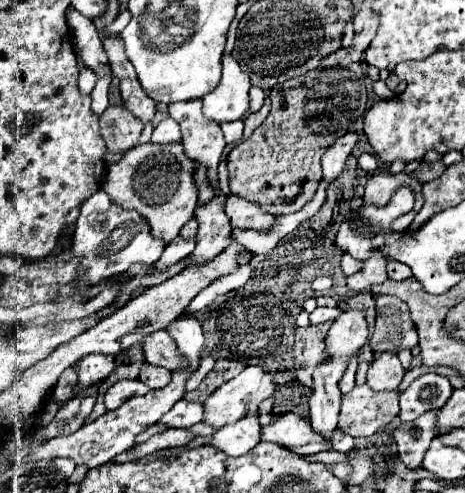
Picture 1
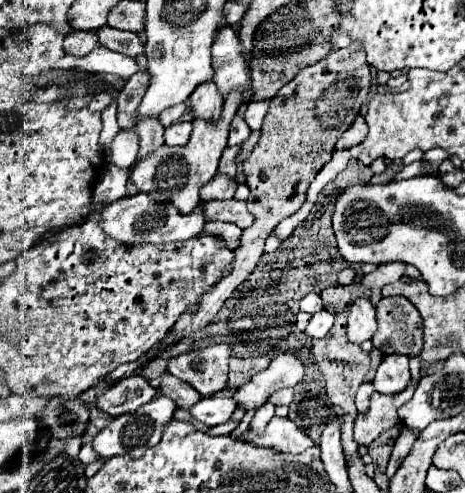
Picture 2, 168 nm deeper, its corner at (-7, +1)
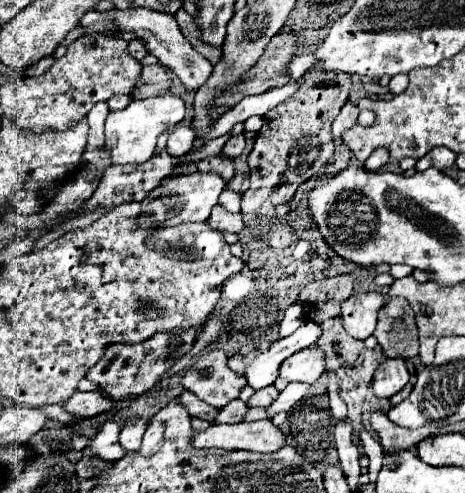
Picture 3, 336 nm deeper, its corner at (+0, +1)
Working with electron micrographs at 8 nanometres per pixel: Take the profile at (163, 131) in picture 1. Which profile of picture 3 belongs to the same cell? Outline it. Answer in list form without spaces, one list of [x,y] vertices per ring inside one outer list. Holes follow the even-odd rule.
[[[178,126],[168,136],[168,152],[170,152],[170,156],[180,158],[180,156],[188,154],[194,148],[194,138],[196,138],[196,132],[192,128]]]

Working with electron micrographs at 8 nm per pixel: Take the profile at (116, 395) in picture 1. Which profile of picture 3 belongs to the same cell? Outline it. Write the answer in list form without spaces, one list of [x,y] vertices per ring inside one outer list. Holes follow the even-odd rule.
[[[76,390],[72,398],[64,404],[64,408],[76,418],[94,418],[94,416],[100,416],[102,412],[112,410],[114,406],[116,402],[108,402],[108,398],[100,394],[100,390],[92,390],[92,392]]]

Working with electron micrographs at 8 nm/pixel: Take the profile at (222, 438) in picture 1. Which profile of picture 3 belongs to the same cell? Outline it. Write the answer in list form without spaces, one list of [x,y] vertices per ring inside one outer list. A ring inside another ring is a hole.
[[[288,384],[288,386],[278,394],[278,398],[268,406],[268,416],[274,416],[274,414],[278,414],[278,412],[288,412],[288,410],[292,410],[292,406],[294,406],[298,400],[306,398],[306,396],[310,396],[310,386],[308,386],[308,384]]]

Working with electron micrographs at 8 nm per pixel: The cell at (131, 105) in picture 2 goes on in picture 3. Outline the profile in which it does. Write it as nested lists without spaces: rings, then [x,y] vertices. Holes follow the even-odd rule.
[[[160,64],[144,66],[130,96],[132,96],[132,100],[150,98],[150,96],[164,94],[168,88],[170,88],[170,74],[166,72],[164,66],[160,66]]]

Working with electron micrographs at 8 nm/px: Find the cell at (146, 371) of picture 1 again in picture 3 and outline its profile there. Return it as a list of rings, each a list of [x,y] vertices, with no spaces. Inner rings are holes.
[[[184,390],[178,396],[178,402],[190,412],[190,416],[196,416],[196,418],[202,418],[202,420],[208,420],[208,422],[212,422],[214,416],[216,416],[216,412],[218,412],[214,406],[202,402],[200,398],[196,398],[196,394],[192,394],[188,390]]]

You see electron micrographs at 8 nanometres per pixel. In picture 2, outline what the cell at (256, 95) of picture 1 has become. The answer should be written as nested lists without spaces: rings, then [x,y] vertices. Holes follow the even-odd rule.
[[[249,102],[247,104],[247,110],[245,110],[245,122],[251,130],[259,130],[261,128],[261,122],[267,114],[267,106],[269,102]]]

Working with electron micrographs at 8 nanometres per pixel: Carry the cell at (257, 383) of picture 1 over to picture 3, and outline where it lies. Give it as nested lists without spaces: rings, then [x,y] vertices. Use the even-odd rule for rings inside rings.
[[[304,348],[280,364],[278,378],[288,382],[306,382],[312,384],[326,370],[324,354],[318,348]]]

